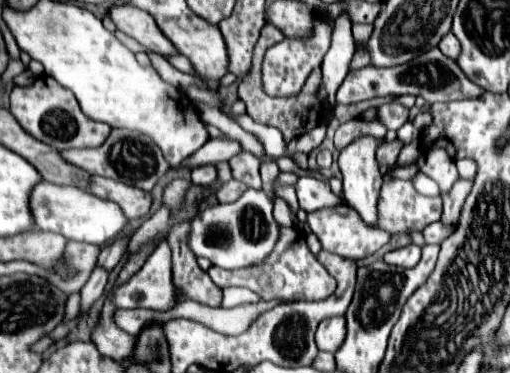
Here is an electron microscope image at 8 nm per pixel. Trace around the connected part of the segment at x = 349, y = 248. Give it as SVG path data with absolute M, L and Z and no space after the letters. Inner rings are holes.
M339 205L339 207L331 207L331 209L319 209L313 213L307 213L307 225L311 227L311 231L317 235L317 239L321 241L321 247L329 253L341 255L345 259L353 259L359 261L363 257L373 255L379 247L383 247L389 241L389 233L377 227L367 227L365 223L361 223L359 215L355 215L355 211L351 211L347 205Z

